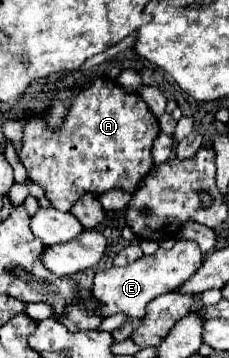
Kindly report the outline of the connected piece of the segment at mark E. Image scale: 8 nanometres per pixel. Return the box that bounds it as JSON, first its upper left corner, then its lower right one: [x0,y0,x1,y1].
[92,240,202,318]

